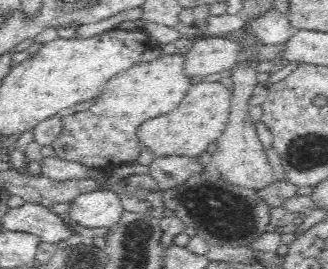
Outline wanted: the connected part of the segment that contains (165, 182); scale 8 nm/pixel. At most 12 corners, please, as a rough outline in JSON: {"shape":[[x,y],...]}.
{"shape":[[155,157],[149,174],[160,189],[206,170],[197,157]]}

